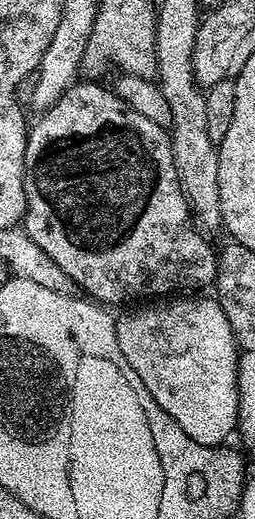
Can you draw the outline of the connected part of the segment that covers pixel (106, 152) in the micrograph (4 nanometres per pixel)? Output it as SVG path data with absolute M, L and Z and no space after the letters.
M97 81L74 82L72 87L66 89L63 97L48 111L40 116L37 124L30 126L25 140L25 217L23 229L67 277L78 288L81 287L90 300L101 305L109 303L129 303L134 301L149 301L154 297L173 297L178 293L197 293L200 287L214 286L217 278L217 251L208 243L206 236L199 230L193 212L189 209L189 198L185 196L185 190L181 187L179 173L175 167L173 156L173 145L169 142L169 131L166 128L155 125L143 113L135 113L121 100L114 95L108 86L100 87L102 84Z

